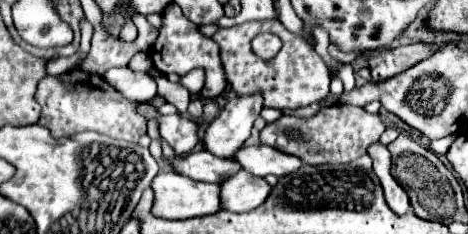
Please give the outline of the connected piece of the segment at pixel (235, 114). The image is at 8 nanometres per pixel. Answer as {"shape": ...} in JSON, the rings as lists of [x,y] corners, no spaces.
{"shape":[[[230,97],[220,115],[204,133],[202,147],[220,159],[234,159],[236,151],[250,137],[250,129],[260,115],[262,97]]]}

